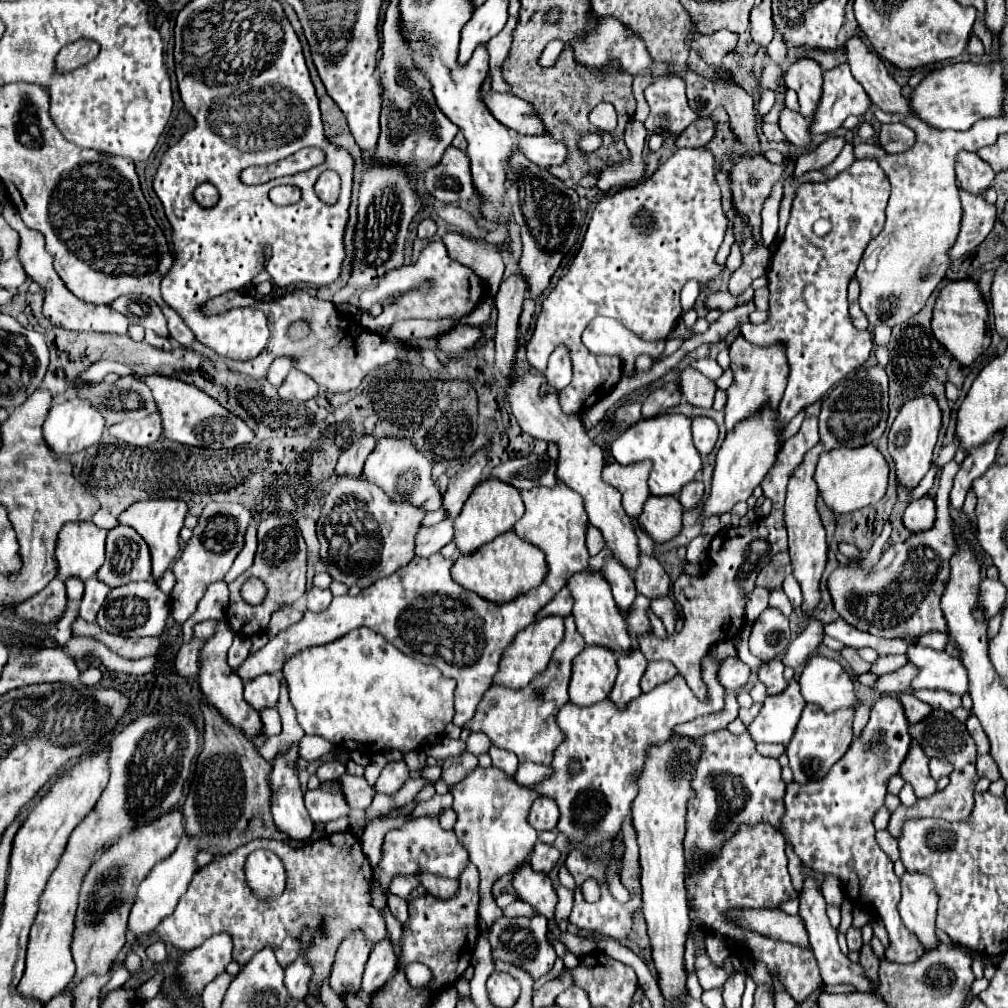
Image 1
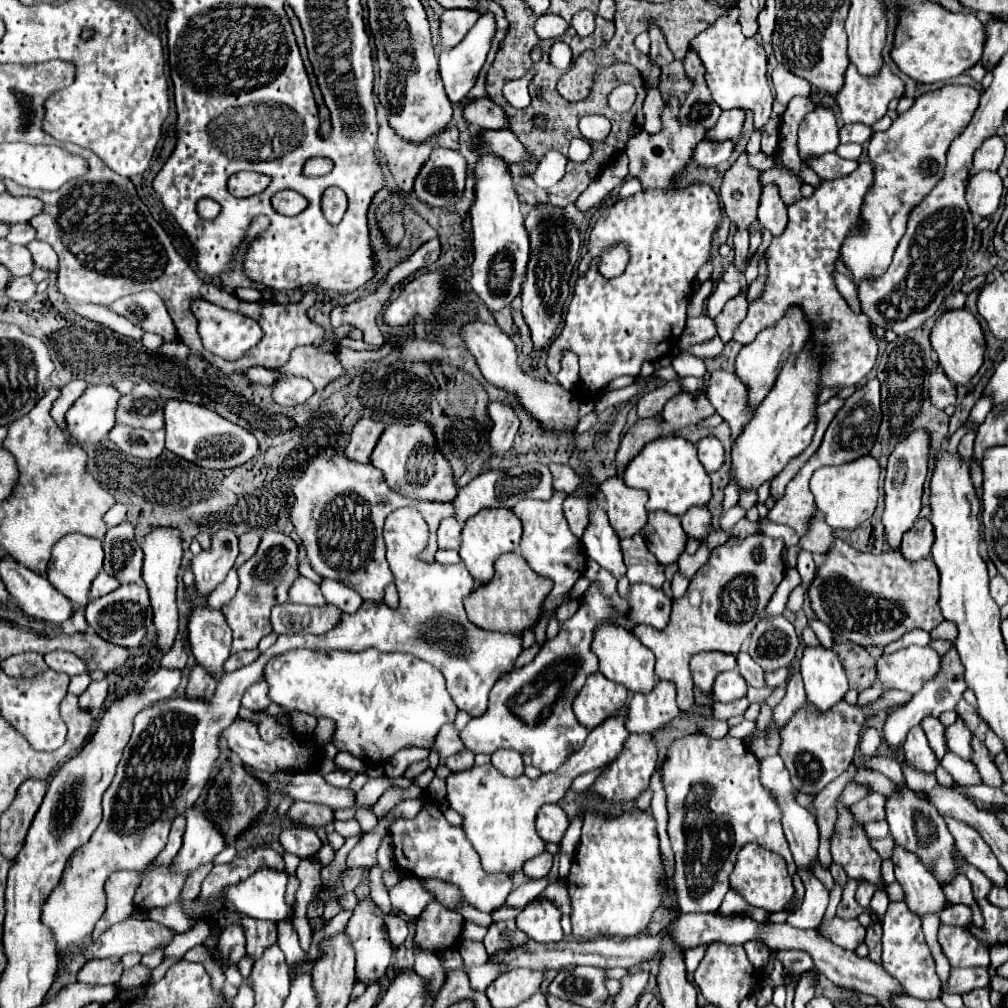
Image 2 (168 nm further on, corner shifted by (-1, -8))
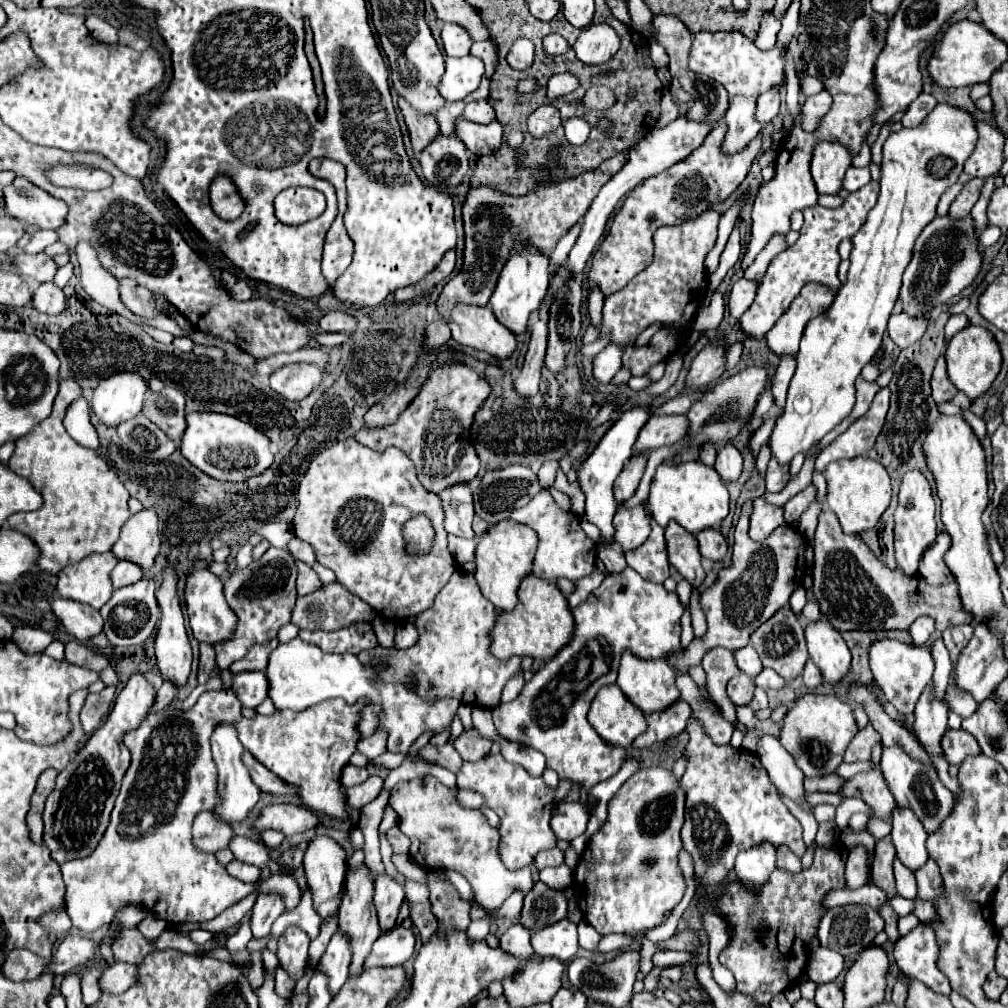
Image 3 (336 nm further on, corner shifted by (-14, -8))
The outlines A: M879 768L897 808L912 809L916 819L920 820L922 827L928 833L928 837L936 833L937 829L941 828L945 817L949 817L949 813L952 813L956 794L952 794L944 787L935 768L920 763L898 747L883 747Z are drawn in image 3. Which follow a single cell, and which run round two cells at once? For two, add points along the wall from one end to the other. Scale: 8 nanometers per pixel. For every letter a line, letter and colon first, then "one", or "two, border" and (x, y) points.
A: one

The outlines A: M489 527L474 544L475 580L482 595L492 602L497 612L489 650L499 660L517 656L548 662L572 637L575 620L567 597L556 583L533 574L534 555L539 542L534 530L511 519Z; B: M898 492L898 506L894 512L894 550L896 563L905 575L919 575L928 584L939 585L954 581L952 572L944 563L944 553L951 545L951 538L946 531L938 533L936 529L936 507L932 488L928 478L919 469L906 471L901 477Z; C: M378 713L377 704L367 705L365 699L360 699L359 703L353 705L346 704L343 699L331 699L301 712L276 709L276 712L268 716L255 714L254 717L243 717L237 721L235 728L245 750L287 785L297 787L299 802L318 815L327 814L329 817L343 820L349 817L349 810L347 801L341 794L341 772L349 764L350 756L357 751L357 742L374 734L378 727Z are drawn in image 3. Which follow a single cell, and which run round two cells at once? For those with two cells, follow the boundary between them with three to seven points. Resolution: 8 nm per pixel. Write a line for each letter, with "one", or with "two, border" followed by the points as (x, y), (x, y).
A: two, border (532, 573), (528, 573), (519, 583), (515, 605), (510, 610), (497, 612)
B: two, border (939, 533), (923, 550), (920, 556), (917, 568), (919, 574)
C: two, border (366, 705), (361, 709), (356, 723), (356, 728), (361, 738)

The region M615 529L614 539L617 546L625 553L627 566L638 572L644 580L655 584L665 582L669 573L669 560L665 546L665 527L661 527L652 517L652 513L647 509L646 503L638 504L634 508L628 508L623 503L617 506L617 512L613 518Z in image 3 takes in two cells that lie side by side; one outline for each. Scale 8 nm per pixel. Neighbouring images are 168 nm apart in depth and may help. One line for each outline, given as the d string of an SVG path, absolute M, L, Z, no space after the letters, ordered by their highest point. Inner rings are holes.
M645 502L634 508L628 508L623 503L619 503L613 518L614 539L617 546L624 553L640 547L652 531L652 519L652 513L647 509Z
M654 519L651 520L652 531L640 547L626 551L627 566L638 572L644 580L655 584L665 582L669 573L669 560L665 546L665 527L661 527Z

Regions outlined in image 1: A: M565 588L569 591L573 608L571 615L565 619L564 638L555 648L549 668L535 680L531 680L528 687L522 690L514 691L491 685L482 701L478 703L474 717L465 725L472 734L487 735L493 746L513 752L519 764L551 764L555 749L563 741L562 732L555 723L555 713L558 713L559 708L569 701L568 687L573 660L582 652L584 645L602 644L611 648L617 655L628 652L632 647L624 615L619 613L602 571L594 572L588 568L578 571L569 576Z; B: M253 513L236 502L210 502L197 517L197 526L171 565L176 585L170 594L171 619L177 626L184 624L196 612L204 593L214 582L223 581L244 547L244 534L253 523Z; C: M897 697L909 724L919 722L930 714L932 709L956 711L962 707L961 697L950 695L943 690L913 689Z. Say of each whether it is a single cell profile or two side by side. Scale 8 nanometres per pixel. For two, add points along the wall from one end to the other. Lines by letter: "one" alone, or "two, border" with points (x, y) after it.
A: two, border (572, 615), (575, 628), (586, 644)
B: one
C: two, border (911, 690), (914, 695), (932, 708)

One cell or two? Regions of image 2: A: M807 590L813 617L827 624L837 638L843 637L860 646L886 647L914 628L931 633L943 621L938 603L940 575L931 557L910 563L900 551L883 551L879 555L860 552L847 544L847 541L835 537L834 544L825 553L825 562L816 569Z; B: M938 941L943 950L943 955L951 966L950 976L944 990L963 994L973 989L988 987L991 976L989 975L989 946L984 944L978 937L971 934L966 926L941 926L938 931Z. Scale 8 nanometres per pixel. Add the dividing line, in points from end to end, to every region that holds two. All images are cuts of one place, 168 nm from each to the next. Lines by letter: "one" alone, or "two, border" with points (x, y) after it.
A: one
B: two, border (988, 967), (968, 966), (952, 968)

